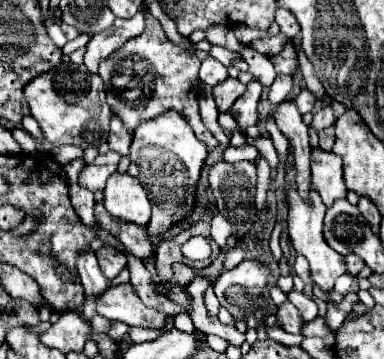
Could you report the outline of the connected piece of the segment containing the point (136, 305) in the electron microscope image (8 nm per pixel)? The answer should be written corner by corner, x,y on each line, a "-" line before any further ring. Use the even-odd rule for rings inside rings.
132,283
110,287
102,295
102,301
98,301
98,315
104,315
112,321
122,321
130,327
144,327
144,329
162,329
168,318
176,317
146,307

